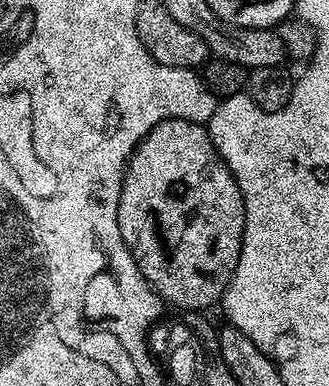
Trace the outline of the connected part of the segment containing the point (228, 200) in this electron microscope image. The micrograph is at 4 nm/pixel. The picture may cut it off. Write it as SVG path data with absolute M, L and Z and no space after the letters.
M169 119L157 123L157 127L153 127L145 134L135 152L131 154L131 159L127 162L127 171L123 174L121 199L117 207L117 223L121 227L121 239L127 250L133 255L141 275L168 306L176 305L177 308L183 309L182 311L204 311L203 309L209 308L214 301L216 304L222 298L223 293L227 290L228 283L231 282L231 277L235 274L235 268L241 255L243 228L245 227L245 207L235 177L215 150L211 136L207 134L206 124L186 121L185 119Z

